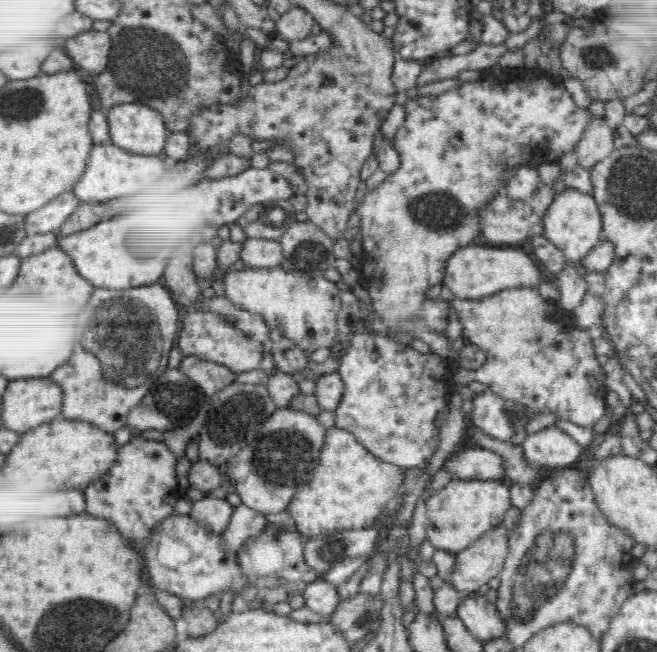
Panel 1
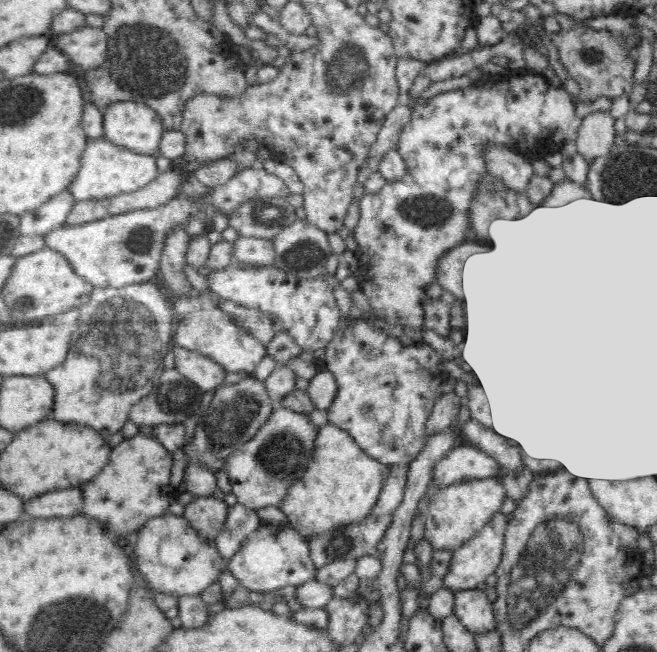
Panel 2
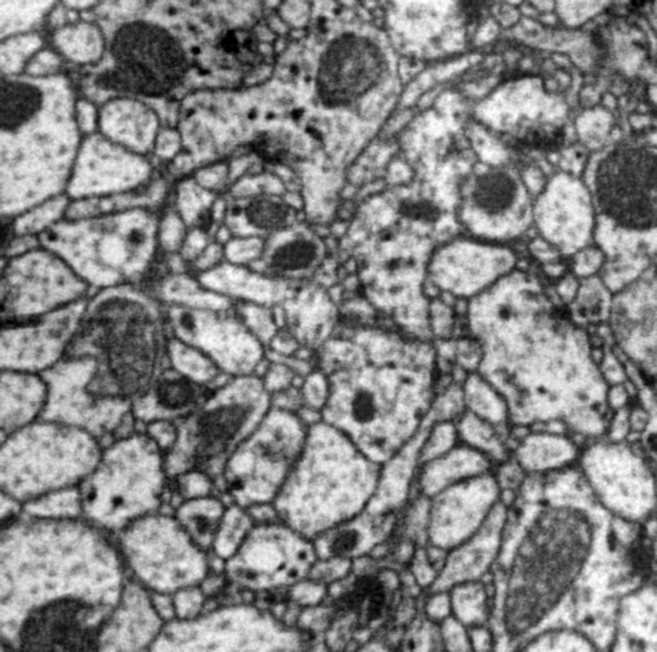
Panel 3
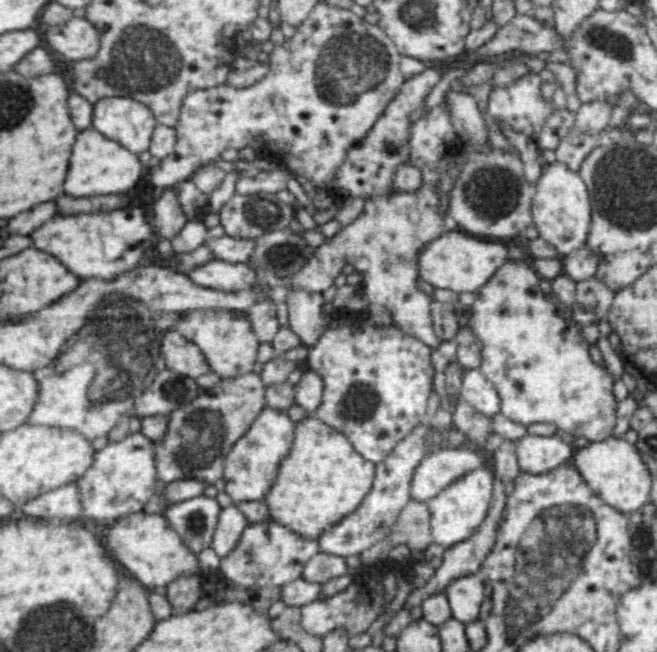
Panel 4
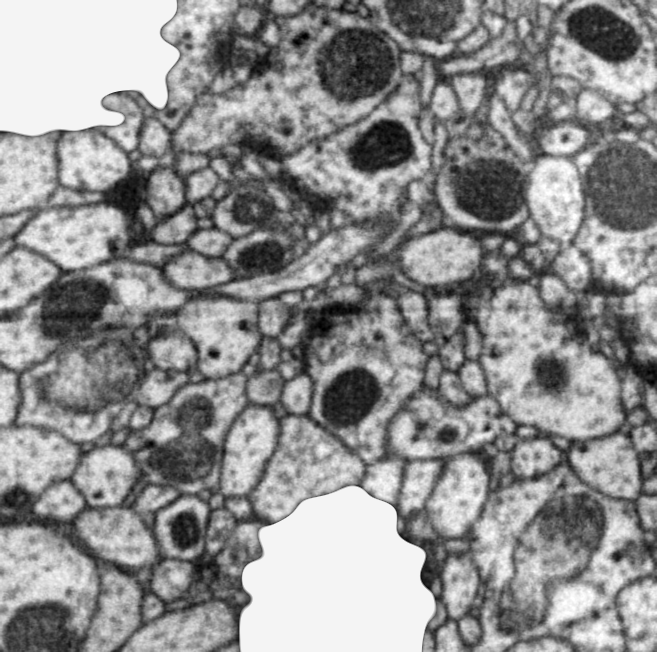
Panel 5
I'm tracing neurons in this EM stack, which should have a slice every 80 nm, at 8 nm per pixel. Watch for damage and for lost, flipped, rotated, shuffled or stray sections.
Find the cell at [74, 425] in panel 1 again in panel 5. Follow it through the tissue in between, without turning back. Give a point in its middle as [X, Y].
[17, 464]

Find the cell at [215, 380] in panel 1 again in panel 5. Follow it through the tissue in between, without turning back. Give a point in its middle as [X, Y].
[170, 349]

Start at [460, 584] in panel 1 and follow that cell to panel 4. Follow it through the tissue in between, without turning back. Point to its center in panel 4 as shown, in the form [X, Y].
[468, 559]

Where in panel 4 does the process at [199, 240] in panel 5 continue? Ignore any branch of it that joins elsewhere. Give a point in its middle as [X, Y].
[232, 250]

